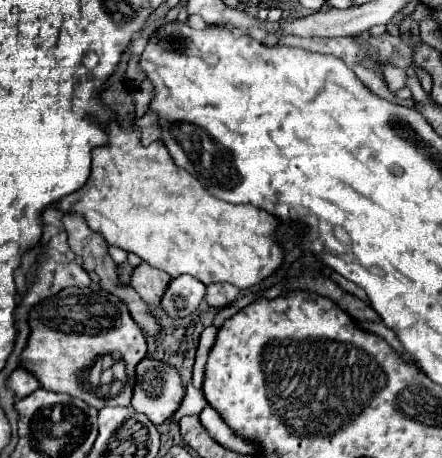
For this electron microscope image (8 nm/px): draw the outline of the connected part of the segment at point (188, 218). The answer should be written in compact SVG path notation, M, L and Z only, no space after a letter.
M120 76L110 78L102 98L108 106L112 106L120 120L118 124L110 122L106 128L110 144L92 150L92 174L88 182L78 192L64 196L58 204L58 210L82 214L88 220L88 226L96 232L102 232L110 246L134 252L150 266L168 272L172 278L190 274L206 286L214 282L228 282L240 290L246 290L260 284L282 266L284 250L274 236L278 218L270 218L266 210L250 204L228 204L214 198L194 176L174 166L174 160L162 146L162 140L142 146L138 138L138 126L132 126L132 120L136 122L134 98Z

